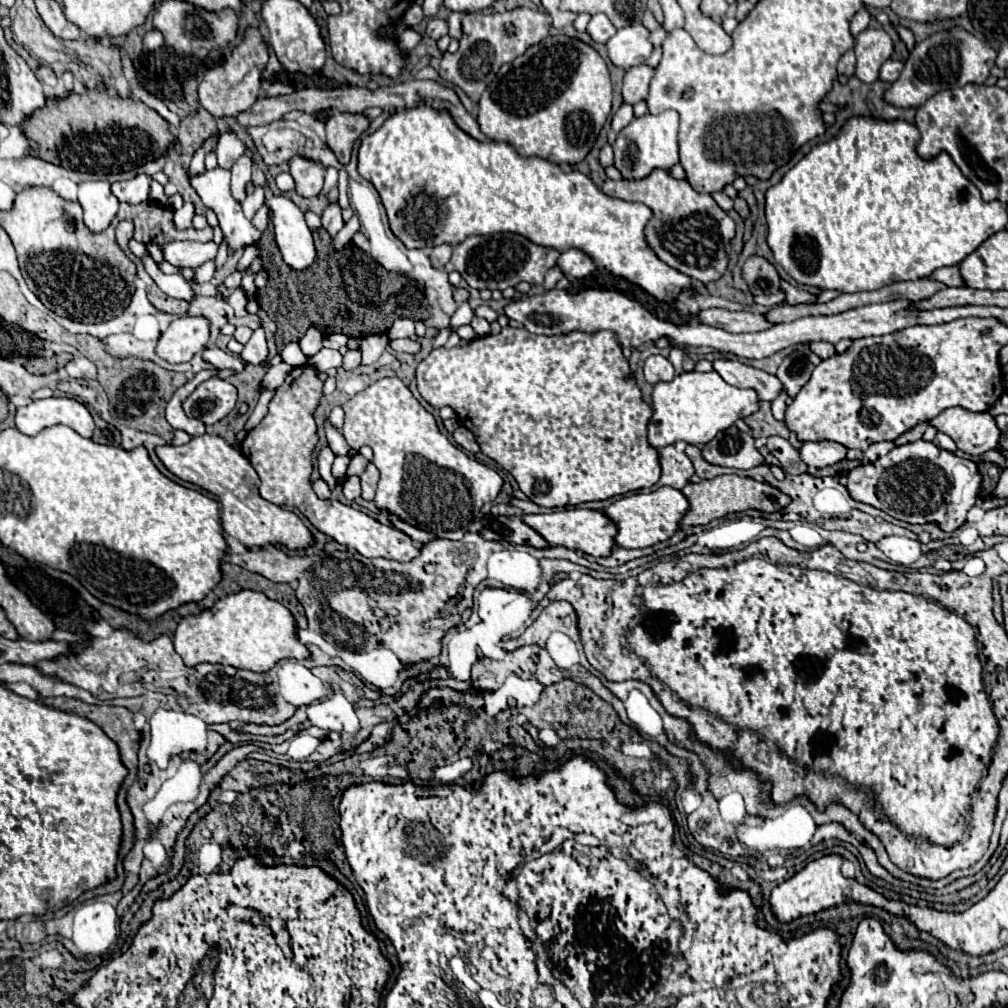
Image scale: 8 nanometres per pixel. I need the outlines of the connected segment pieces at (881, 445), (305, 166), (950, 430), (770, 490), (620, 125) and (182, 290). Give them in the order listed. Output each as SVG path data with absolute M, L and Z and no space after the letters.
M883 441L871 444L871 446L869 446L869 448L864 452L864 460L874 462L879 457L887 455L891 448L894 447L895 444L892 441Z
M295 156L289 162L289 174L295 180L295 192L305 198L313 198L323 188L325 168L319 162L307 160L303 156Z
M947 408L943 414L929 422L947 434L961 452L971 456L981 456L995 448L1001 436L995 418L989 412L969 412L963 408Z
M725 474L725 476L711 478L711 480L701 480L699 484L689 482L683 488L683 494L689 500L689 512L681 522L683 526L709 524L711 520L723 518L723 516L733 514L733 512L745 512L745 510L759 510L759 512L771 514L771 512L779 512L791 504L791 498L787 494L783 494L781 490L773 488L771 484L755 482L753 478L743 478L737 474Z
M623 104L619 110L617 110L617 114L613 116L613 122L611 122L611 132L609 132L609 144L613 144L615 142L615 138L619 136L619 132L629 124L633 120L633 108L629 106L629 104Z
M147 256L147 258L141 258L141 260L143 260L143 264L145 264L147 274L157 282L157 286L159 286L167 296L171 296L171 298L181 298L181 300L185 300L185 302L191 302L191 298L195 296L195 292L193 292L193 288L191 288L191 284L189 284L187 278L183 278L183 276L179 276L179 274L175 274L175 276L163 274L163 272L157 268L155 260L151 260L149 256Z

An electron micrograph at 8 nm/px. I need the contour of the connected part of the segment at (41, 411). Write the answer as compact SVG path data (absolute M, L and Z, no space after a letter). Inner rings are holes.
M55 396L45 400L35 400L29 406L17 408L15 424L17 430L27 436L35 436L41 430L55 424L69 426L83 438L91 438L95 430L93 418L81 402L73 398L55 398Z

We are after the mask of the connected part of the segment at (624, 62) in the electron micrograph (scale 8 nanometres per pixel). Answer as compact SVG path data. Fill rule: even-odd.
M631 24L621 30L617 30L615 36L607 40L607 54L609 60L617 68L633 68L643 64L653 52L653 46L649 42L649 30L641 24Z

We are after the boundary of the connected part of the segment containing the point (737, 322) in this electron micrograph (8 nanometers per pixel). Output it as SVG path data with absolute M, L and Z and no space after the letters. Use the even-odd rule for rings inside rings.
M705 310L699 314L699 322L723 328L727 332L761 332L773 326L773 322L767 322L765 314L753 314L753 312L727 312L727 310Z

